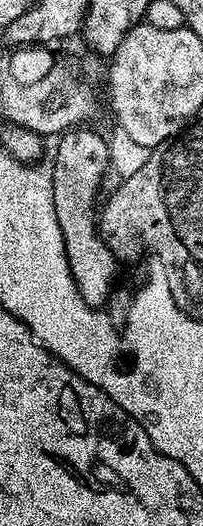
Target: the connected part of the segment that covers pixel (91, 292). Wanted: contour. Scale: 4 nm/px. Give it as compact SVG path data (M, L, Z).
M73 129L59 136L56 160L50 163L54 209L58 213L58 225L62 229L64 248L72 279L81 297L93 309L100 309L109 302L108 282L116 275L117 260L103 242L98 230L98 201L96 190L104 179L104 170L109 170L108 142L92 131Z

